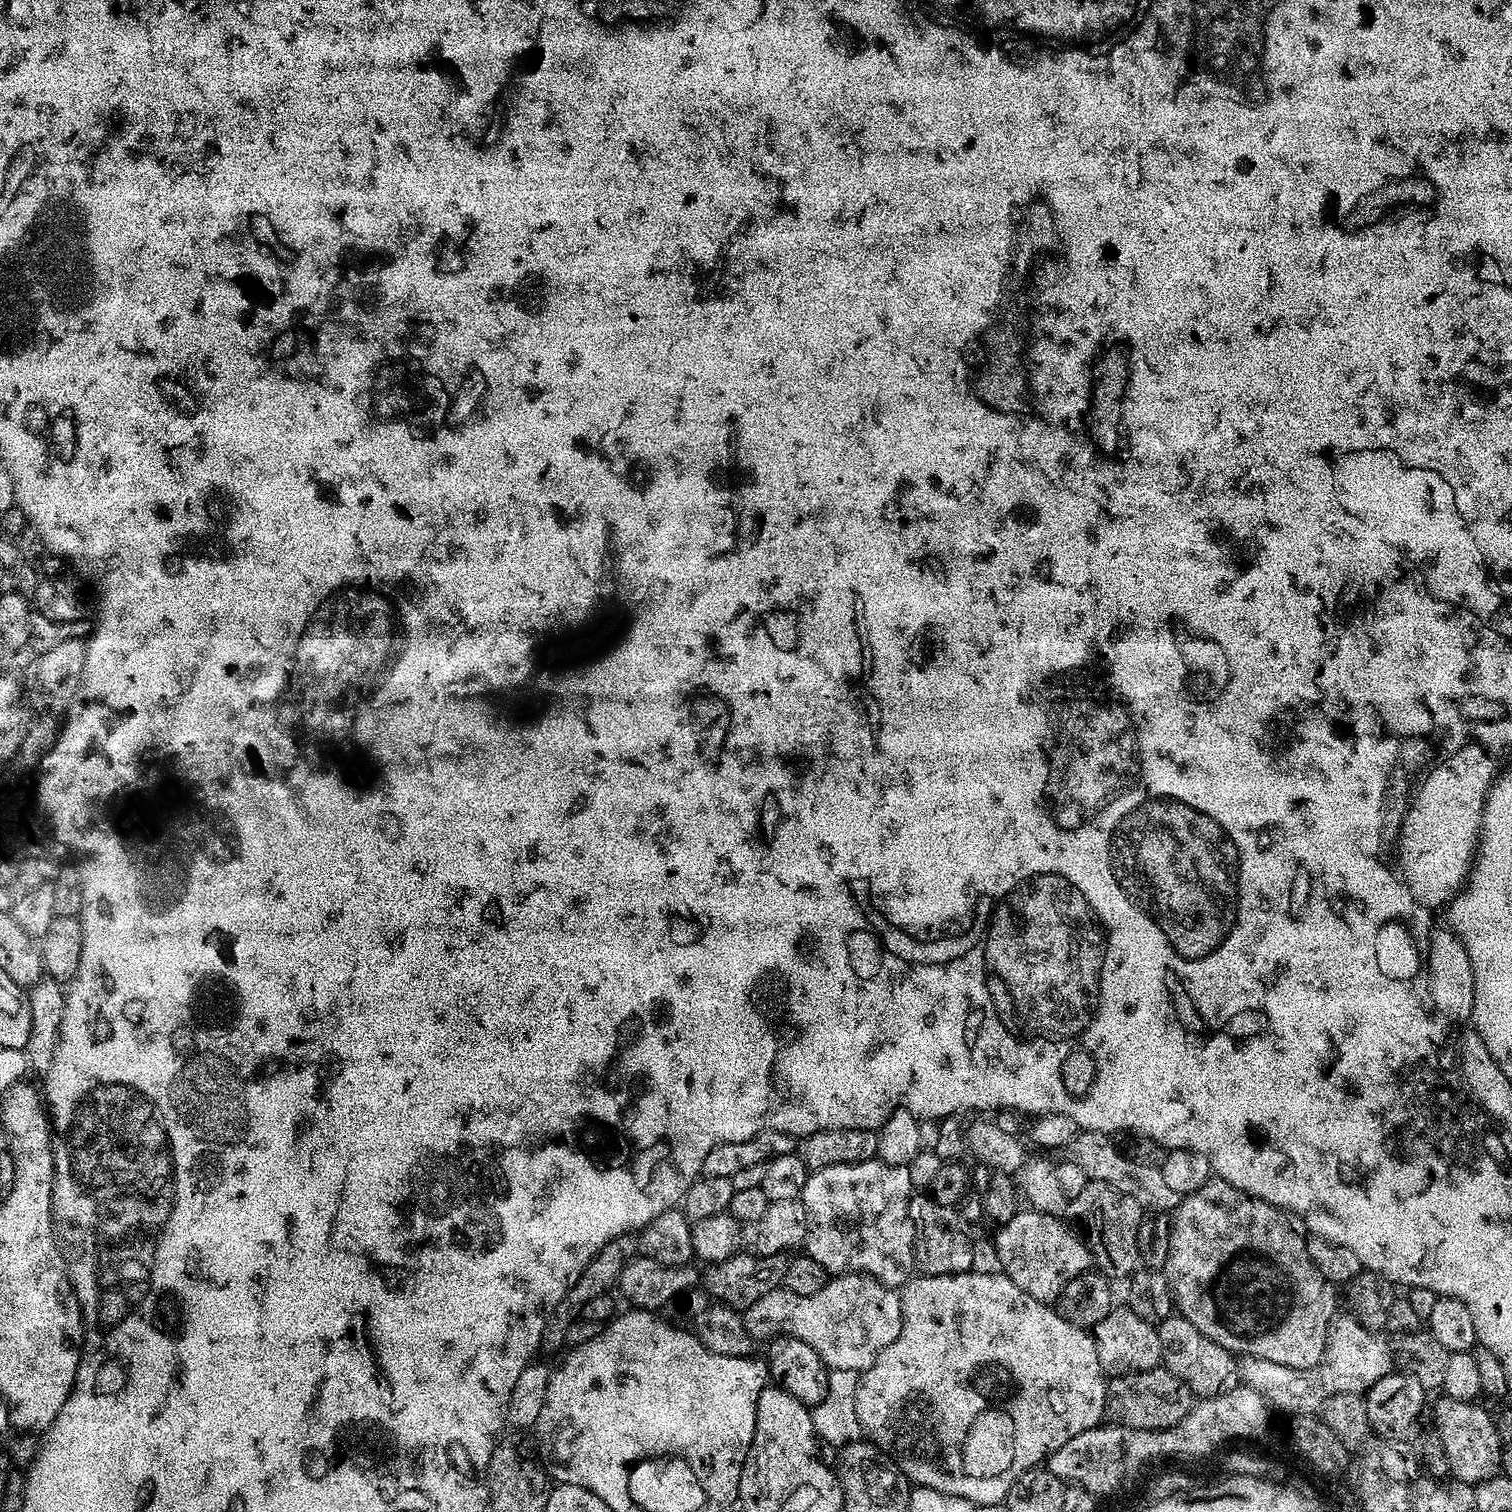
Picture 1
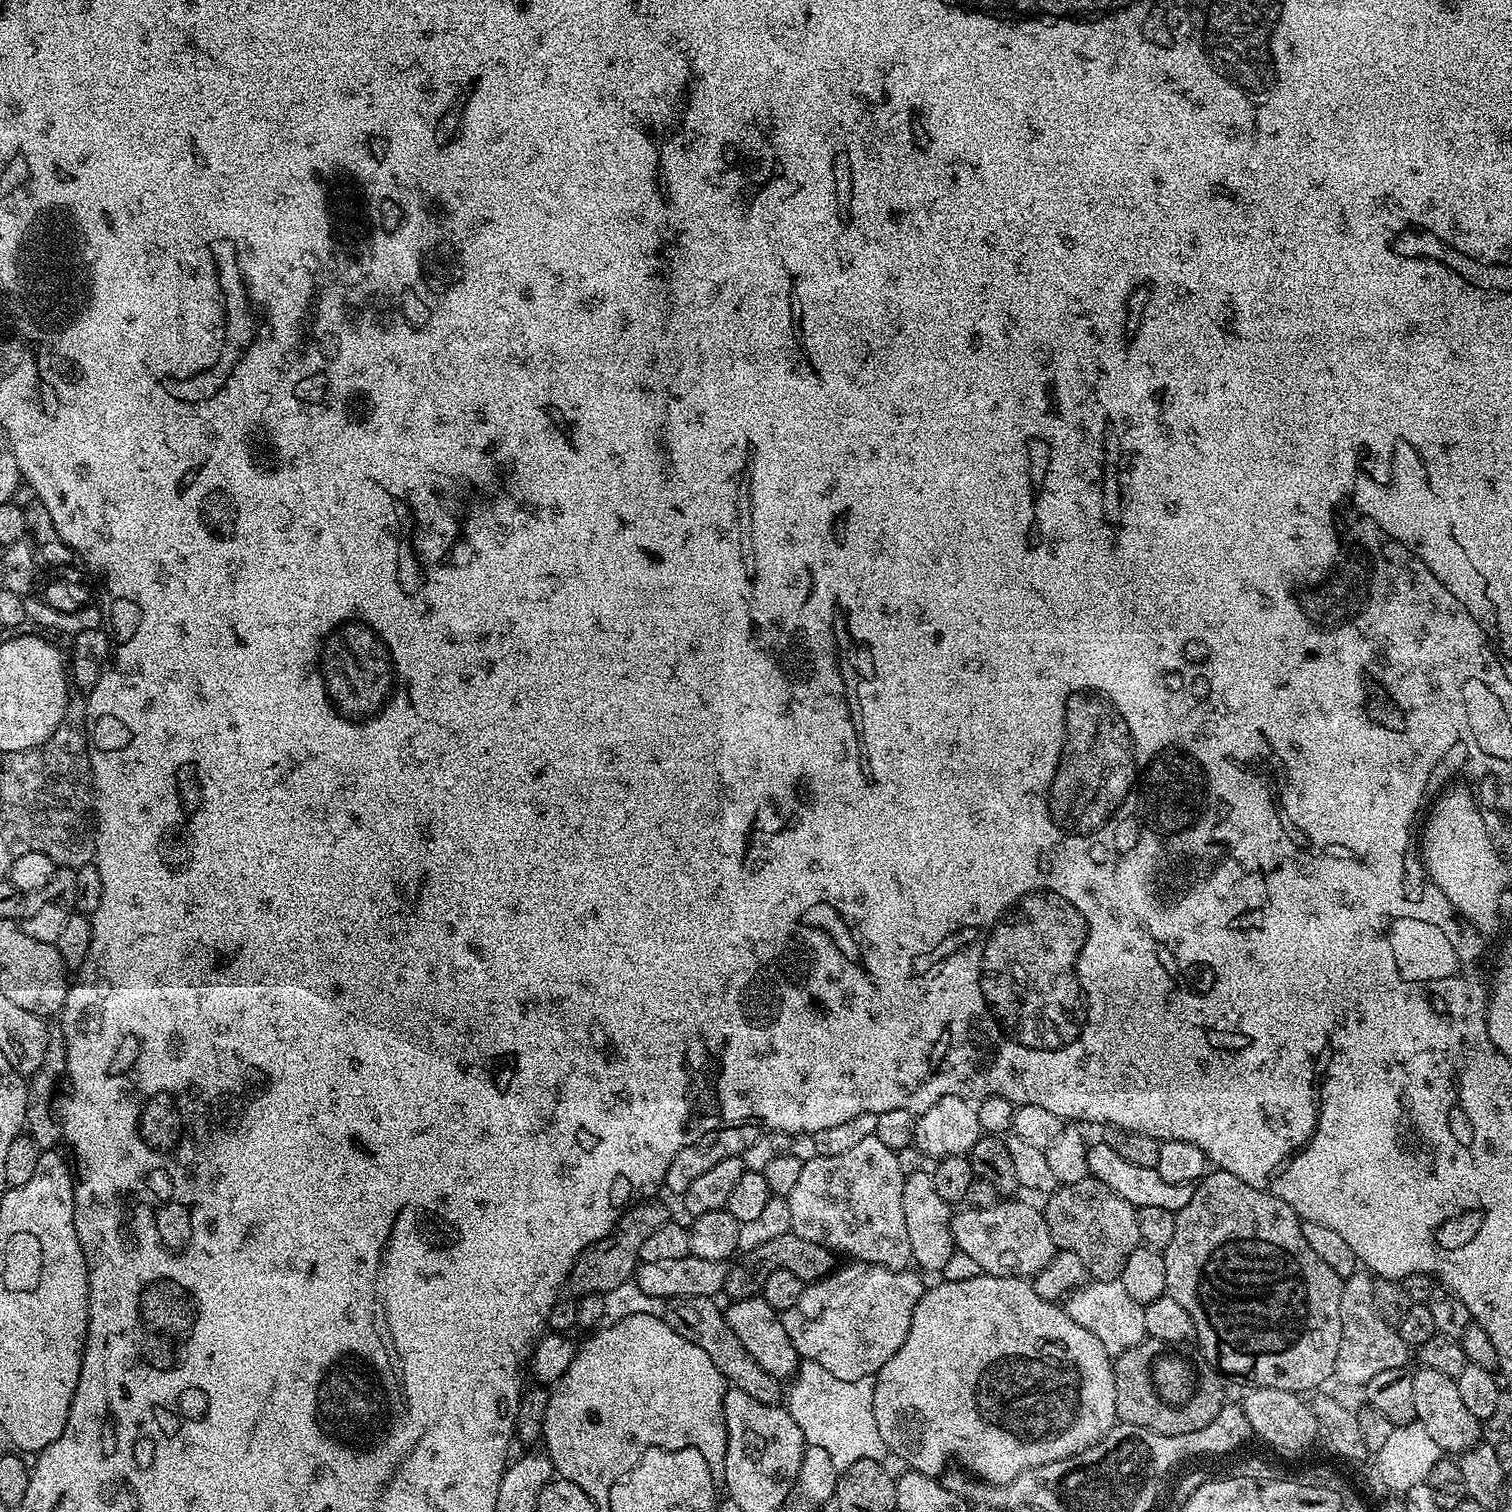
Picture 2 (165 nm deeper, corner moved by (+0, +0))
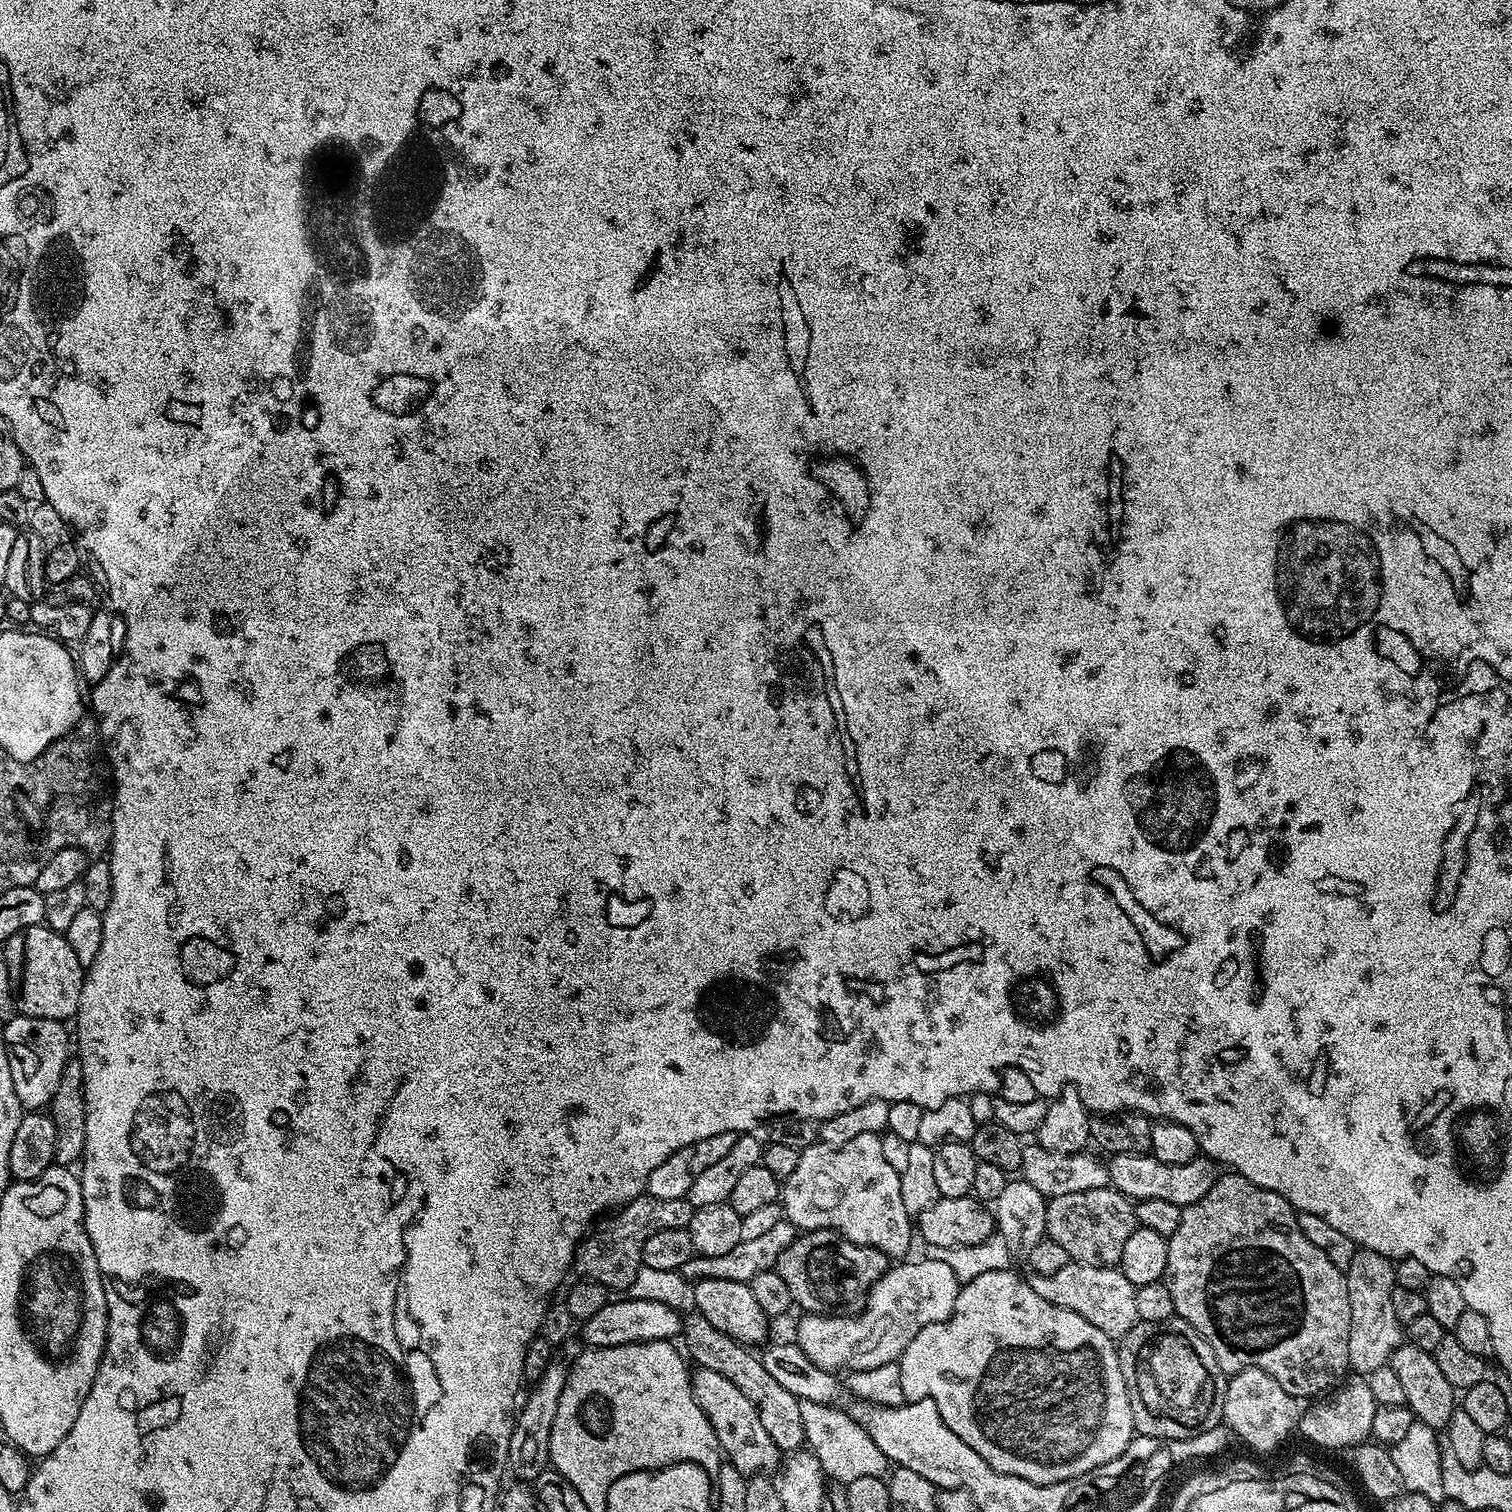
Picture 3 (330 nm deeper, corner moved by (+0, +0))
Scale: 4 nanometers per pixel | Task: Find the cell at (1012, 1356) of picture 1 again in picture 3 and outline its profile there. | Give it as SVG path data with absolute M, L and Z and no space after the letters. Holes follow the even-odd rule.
M1004 1268L979 1274L961 1287L952 1315L947 1320L926 1326L918 1334L914 1334L914 1342L906 1346L898 1361L902 1394L908 1402L932 1400L936 1403L938 1414L942 1414L946 1426L950 1426L950 1430L954 1430L954 1434L958 1434L958 1438L962 1438L966 1446L978 1450L978 1454L982 1454L982 1458L986 1458L986 1462L994 1470L1026 1478L1026 1482L1035 1484L1066 1482L1118 1458L1126 1450L1126 1446L1130 1446L1136 1427L1130 1410L1130 1394L1126 1378L1122 1374L1122 1366L1116 1353L1117 1345L1113 1337L1102 1334L1102 1330L1098 1330L1098 1326L1093 1326L1091 1322L1086 1322L1082 1314L1074 1314L1074 1310L1066 1310L1062 1306L1046 1302L1046 1298L1038 1298L1038 1294L1034 1294L1034 1290L1028 1285L1027 1279L1012 1271Z

